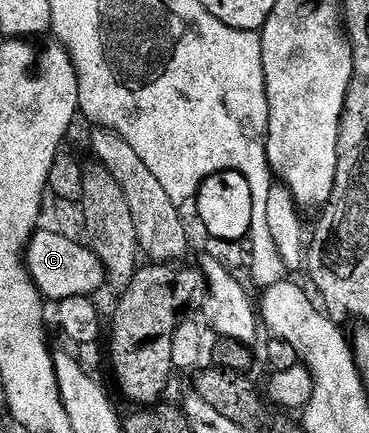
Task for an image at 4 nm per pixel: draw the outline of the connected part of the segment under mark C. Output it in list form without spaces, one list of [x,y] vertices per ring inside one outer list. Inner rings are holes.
[[[45,227],[35,231],[30,239],[24,261],[38,291],[49,302],[59,303],[76,296],[95,296],[94,293],[105,288],[107,282],[106,269],[92,247],[82,245],[62,233],[48,231]]]

